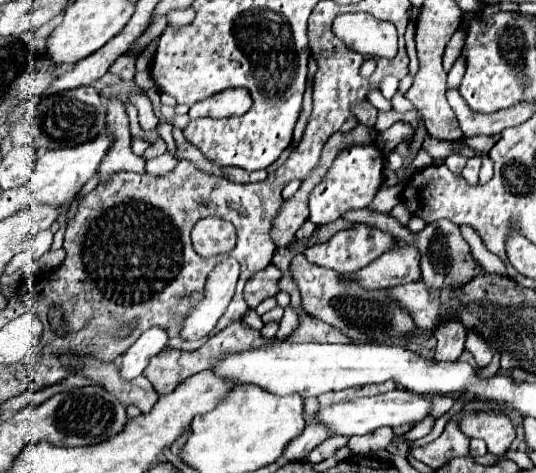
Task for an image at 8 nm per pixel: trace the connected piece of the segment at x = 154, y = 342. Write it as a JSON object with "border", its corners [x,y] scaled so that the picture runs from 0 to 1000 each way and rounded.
{"border":[[[282,691],[274,696],[222,759],[222,789],[233,805],[252,801],[256,793],[267,789],[267,780],[274,776],[278,759],[293,746],[300,746],[300,738],[312,725],[312,704],[300,691]]]}

